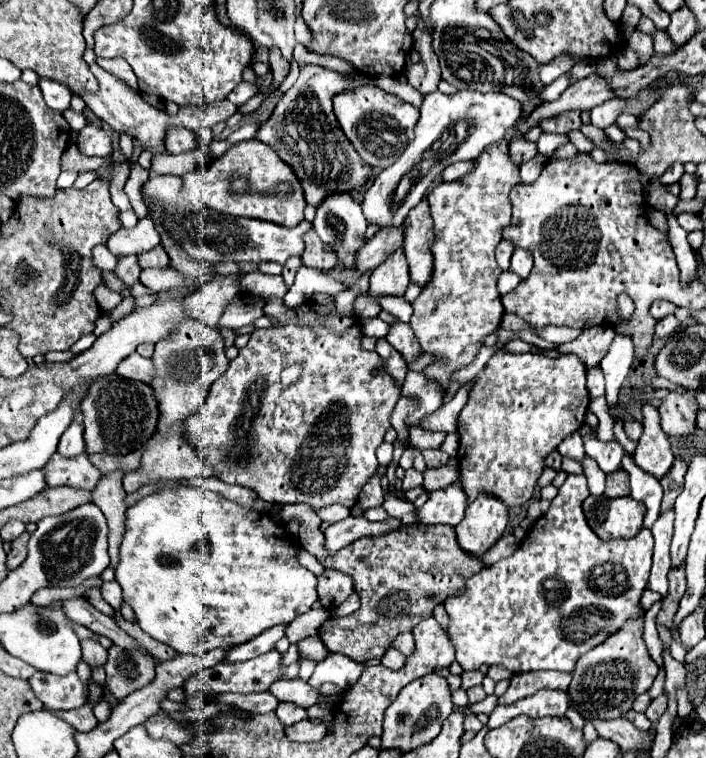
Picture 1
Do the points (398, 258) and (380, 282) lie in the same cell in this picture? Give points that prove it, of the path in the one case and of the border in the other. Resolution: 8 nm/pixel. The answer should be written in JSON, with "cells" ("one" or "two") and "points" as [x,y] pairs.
{"cells":"one","points":[[389,270]]}

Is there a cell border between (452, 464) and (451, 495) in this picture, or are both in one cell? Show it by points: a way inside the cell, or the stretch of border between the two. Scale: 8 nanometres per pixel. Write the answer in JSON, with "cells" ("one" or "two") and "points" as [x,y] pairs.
{"cells":"two","points":[[428,492],[433,492],[437,489],[447,487],[447,485],[451,485],[451,483],[454,483],[456,480],[458,480]]}

